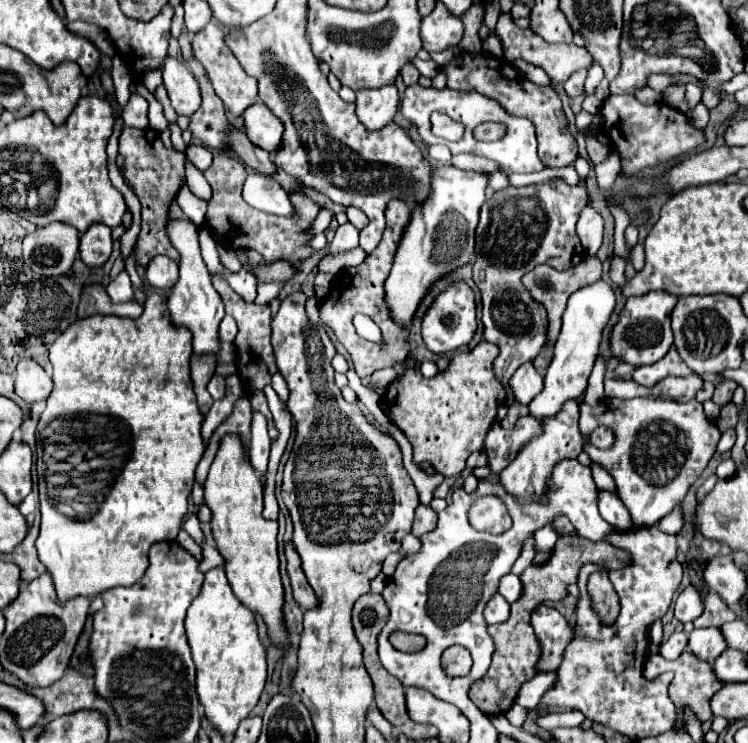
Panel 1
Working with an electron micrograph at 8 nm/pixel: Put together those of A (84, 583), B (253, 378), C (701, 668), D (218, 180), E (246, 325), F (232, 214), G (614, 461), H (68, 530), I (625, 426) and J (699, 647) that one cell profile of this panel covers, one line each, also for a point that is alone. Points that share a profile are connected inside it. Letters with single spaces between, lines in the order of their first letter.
A H
B E
C
D F
G I
J

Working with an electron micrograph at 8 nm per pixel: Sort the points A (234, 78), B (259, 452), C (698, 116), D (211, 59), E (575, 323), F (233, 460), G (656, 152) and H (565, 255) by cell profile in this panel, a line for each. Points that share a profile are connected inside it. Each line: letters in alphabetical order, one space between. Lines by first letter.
A D
B
C
E
F
G
H

